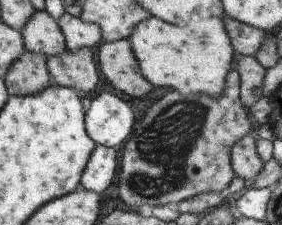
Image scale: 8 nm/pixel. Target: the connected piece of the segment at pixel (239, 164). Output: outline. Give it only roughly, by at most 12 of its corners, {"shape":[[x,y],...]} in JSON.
{"shape":[[251,135],[230,147],[235,177],[254,179],[262,161]]}

